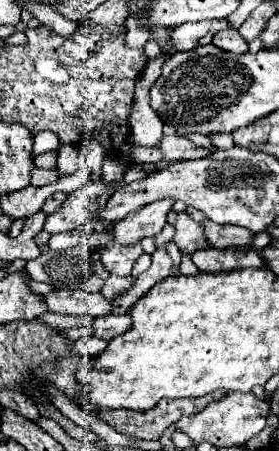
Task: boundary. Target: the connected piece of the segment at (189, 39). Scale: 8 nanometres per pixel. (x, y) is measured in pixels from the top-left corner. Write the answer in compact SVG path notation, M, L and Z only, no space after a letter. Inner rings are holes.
M214 20L214 22L196 22L196 24L182 24L172 30L170 44L182 52L194 50L198 46L206 46L212 42L212 36L218 30L230 28L226 20Z

